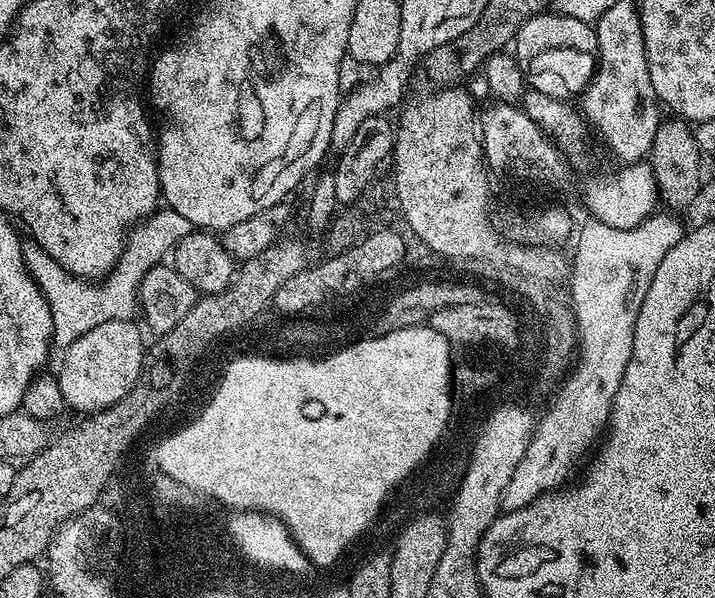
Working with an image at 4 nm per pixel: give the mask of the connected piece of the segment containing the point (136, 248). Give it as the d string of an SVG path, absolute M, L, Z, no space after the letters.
M161 207L127 233L126 243L116 264L99 282L89 282L81 280L79 276L72 276L62 265L54 262L50 254L43 252L36 243L31 243L26 250L26 260L33 266L33 280L40 285L50 306L53 345L61 344L60 348L65 350L87 331L104 322L132 320L138 312L142 278L155 264L161 263L167 257L164 256L167 252L169 255L170 250L175 249L179 240L186 238L186 234L193 230L190 218L182 218L182 214L178 214L173 208Z

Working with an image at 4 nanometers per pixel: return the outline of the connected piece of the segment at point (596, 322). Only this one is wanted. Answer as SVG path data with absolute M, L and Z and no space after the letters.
M653 214L647 216L644 221L633 228L615 228L614 226L606 226L606 222L601 220L589 219L588 224L584 224L580 228L580 237L576 240L576 253L570 256L570 281L572 280L572 300L570 299L570 307L573 317L576 320L576 331L579 333L578 341L578 359L575 361L574 367L571 369L570 375L563 381L568 388L568 402L562 402L568 410L568 416L574 416L574 420L588 420L588 426L598 422L598 420L607 421L612 414L612 403L602 402L602 382L606 382L604 386L614 386L618 388L622 382L622 378L626 374L626 366L630 362L630 354L634 346L634 326L638 322L638 310L642 310L642 298L646 298L646 290L650 290L650 282L654 282L654 273L658 270L658 266L662 266L662 258L666 258L666 254L670 254L670 250L674 246L678 246L678 242L684 236L686 231L685 225L682 226L675 220L675 215L664 214L668 216L660 216L661 214Z

